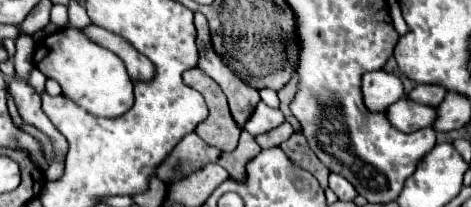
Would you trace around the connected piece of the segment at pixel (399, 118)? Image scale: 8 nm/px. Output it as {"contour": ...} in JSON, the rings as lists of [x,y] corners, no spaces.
{"contour":[[[400,98],[388,108],[386,118],[396,130],[408,134],[430,126],[436,118],[436,110],[432,106],[420,106],[420,104],[408,102],[406,98]]]}

